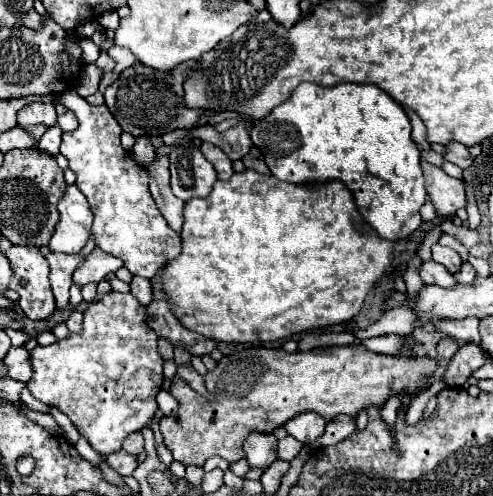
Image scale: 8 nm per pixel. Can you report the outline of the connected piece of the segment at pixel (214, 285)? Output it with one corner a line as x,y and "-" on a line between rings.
246,169
244,173
234,173
228,181
216,181
210,195
204,199
192,199
184,205
184,225
182,225
182,251
178,259
172,259
162,269
162,287
168,295
168,305
176,319
190,331
196,331
208,339
216,341
276,341
282,337
290,337
314,327
326,327
332,323
342,323
352,319
362,303
368,291
376,285
376,281
384,275
384,271
390,267
390,255
392,255
392,241
380,239
374,235
374,231
358,231
354,223
360,223
360,215
356,211
356,203
352,193
340,185
340,181
324,183
324,185
292,185
286,181
280,181
276,177
260,175
252,169

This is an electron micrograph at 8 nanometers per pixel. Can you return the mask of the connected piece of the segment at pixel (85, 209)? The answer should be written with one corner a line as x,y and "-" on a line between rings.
76,185
66,187
58,201
58,211
60,221
48,247
58,253
78,253
90,237
92,211

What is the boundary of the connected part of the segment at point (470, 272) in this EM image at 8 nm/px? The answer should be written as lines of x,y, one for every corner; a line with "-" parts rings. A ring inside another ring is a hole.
464,261
462,267
454,273
454,277
456,277
458,283
474,283
474,279
476,279
476,271
474,271
474,267
472,267
468,261

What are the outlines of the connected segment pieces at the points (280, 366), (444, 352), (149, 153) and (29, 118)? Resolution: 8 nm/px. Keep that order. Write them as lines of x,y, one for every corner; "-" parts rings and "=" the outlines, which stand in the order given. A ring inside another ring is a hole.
360,343
342,345
342,347
324,347
324,349
320,347
320,349
296,351
296,353
286,353
284,349
268,349
268,347
246,349
240,355
222,357
214,373
210,371
206,375
206,387
208,387
206,395
192,391
182,379
174,377
170,393
178,401
178,411
176,415
164,417
160,421
160,431
174,459
184,465
202,467
204,461
216,453
218,457
232,463
242,457
242,443
250,431
272,433
276,427
282,427
286,421
306,411
318,413
328,423
334,421
338,415
348,415
356,419
358,413
366,411
368,407
384,407
390,395
420,393
428,389
430,379
434,377
436,369
438,369
438,361
432,357
382,355
382,353
374,353
366,349
=
450,337
440,339
440,341
438,341
438,345
436,345
438,357
440,357
444,363
446,363
446,361
450,361
458,349
460,349
460,345
458,345
454,339
450,339
=
146,135
136,137
136,145
132,147
132,157
136,159
136,163
142,167
148,167
148,163
152,163
154,155
156,155
156,151
154,151
150,139
=
34,101
18,111
18,125
20,127
28,127
28,125
36,125
36,123
44,123
46,127
56,125
56,111
54,111
52,103

